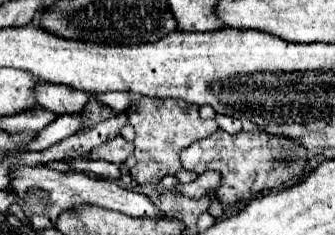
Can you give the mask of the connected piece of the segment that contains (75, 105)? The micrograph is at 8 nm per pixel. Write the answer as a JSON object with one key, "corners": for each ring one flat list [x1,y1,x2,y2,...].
{"corners":[[39,84,35,88,37,106,43,106,55,114,79,114,89,102,89,94,83,90,71,90,71,86,55,86,55,84]]}

